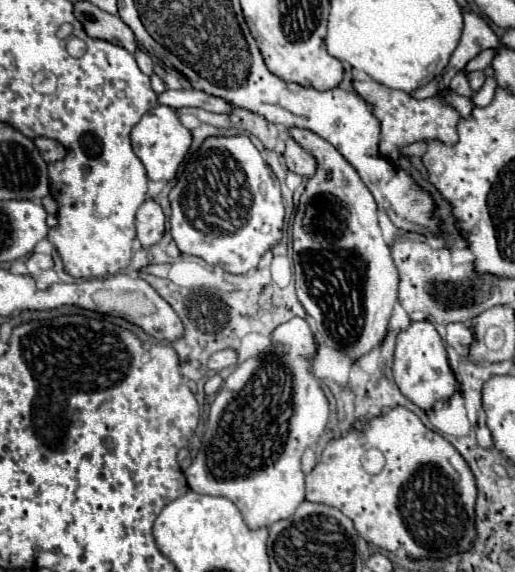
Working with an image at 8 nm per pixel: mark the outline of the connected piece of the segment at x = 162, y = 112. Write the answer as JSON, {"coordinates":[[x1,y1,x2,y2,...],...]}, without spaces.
{"coordinates":[[158,105,158,107,150,109,140,119,140,123,132,129,130,139,132,139,134,153,144,163,148,179,152,179,152,181,170,181,170,179,174,179,180,163,184,161,184,157,186,157,186,153,192,145,192,133,180,123,176,111,166,107,166,105]]}

